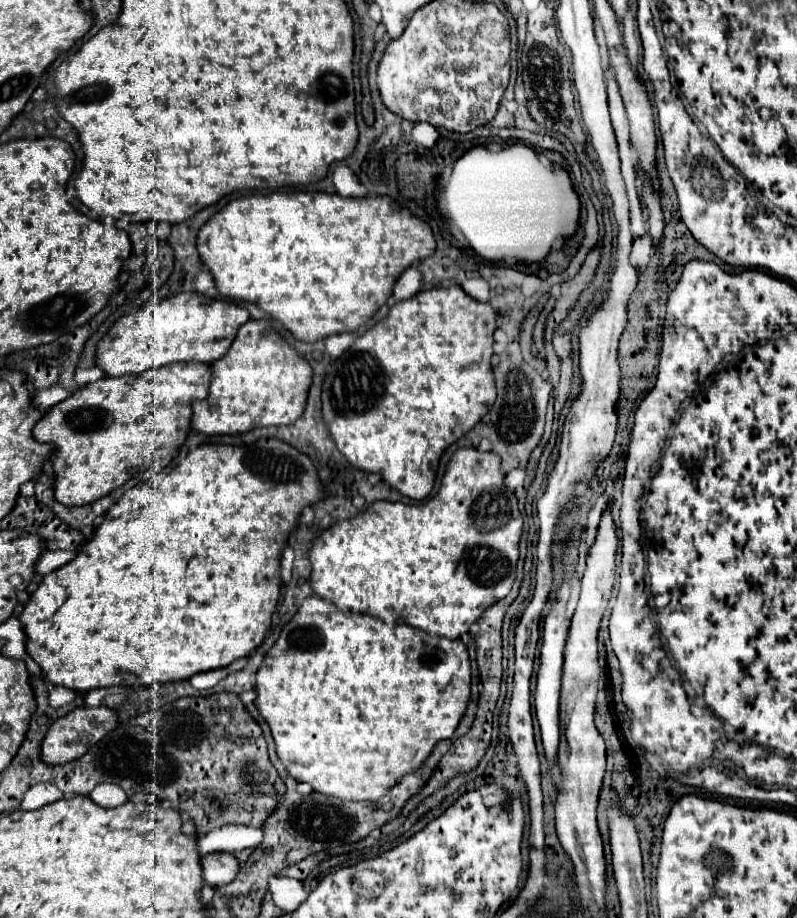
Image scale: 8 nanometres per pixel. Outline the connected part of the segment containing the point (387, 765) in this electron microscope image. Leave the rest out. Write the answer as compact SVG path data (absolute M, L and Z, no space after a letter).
M318 595L304 599L298 613L290 619L290 623L282 629L278 641L274 647L266 653L264 665L260 667L256 675L256 691L258 691L258 711L266 719L266 723L272 729L272 737L276 741L276 751L286 769L294 779L300 783L310 783L314 791L324 795L334 795L340 799L350 801L378 801L382 795L388 793L404 775L414 773L422 767L422 763L428 759L436 743L446 741L454 735L460 719L466 713L468 701L470 701L470 657L468 649L460 639L444 639L438 635L430 635L426 631L408 627L408 625L396 625L390 627L380 619L374 619L370 615L346 615L342 609L338 609L332 603L326 603L324 599L318 599Z

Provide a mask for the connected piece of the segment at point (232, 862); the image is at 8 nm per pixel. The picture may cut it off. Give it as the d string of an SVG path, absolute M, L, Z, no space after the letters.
M204 855L202 857L204 881L212 887L230 883L240 871L240 861L234 855Z

